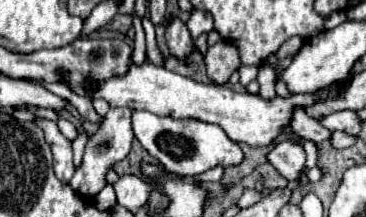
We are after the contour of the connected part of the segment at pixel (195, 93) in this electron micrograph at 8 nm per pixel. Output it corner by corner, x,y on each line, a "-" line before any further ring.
131,63
131,69
127,75
107,79
103,85
95,87
91,97
93,99
101,97
111,107
129,107
137,111
143,109
155,115
169,115
177,119
199,119
205,123
215,123
235,143
247,143
251,147
269,147
283,133
283,129
291,123
295,109
307,109
319,101
325,101
327,97
337,97
339,91
341,87
331,85
329,89
319,89
315,93
263,99
261,95
237,93
221,85
197,83
191,77
183,77
179,73
167,71
165,67
159,67
153,63
143,63
141,67

